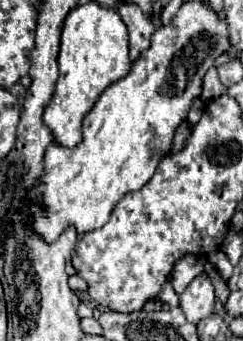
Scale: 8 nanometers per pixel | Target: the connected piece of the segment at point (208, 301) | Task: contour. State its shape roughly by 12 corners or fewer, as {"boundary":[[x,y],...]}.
{"boundary":[[195,277],[179,295],[187,321],[213,313],[215,291],[207,277]]}

